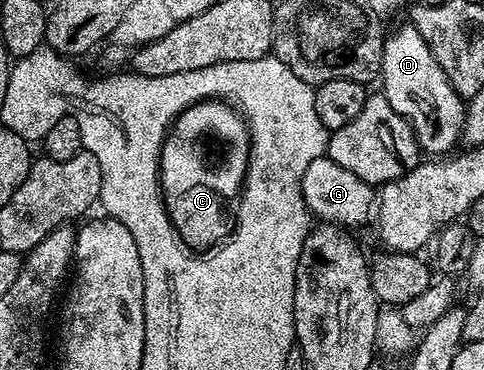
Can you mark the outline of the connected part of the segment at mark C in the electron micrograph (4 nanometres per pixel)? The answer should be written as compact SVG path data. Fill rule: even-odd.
M207 99L189 105L183 113L174 118L166 138L162 140L162 150L158 156L158 183L162 187L162 203L172 227L188 248L195 251L209 251L222 244L234 231L236 210L242 196L242 186L246 179L246 166L250 160L250 127L246 118L233 104L221 99ZM202 137L215 137L222 141L226 154L222 161L209 165L202 156L206 149Z

